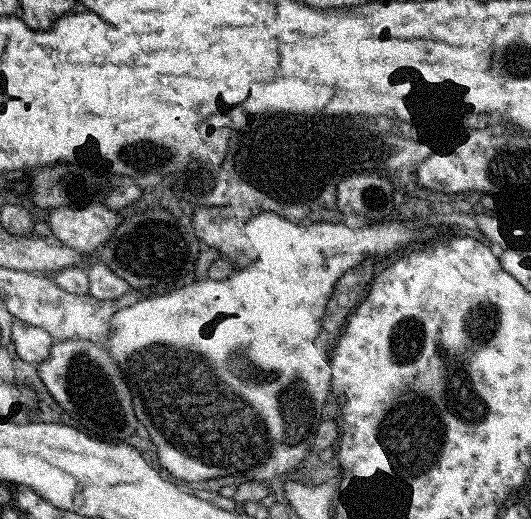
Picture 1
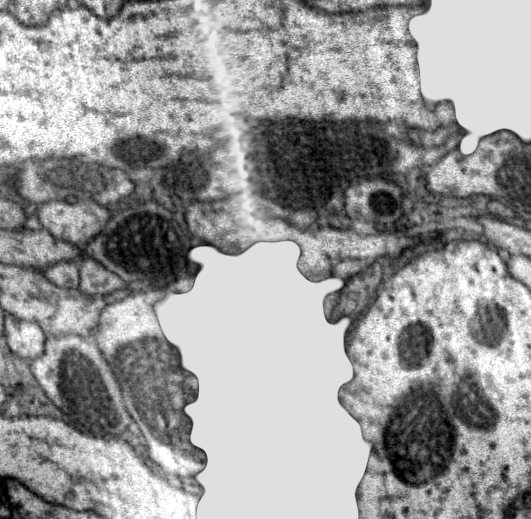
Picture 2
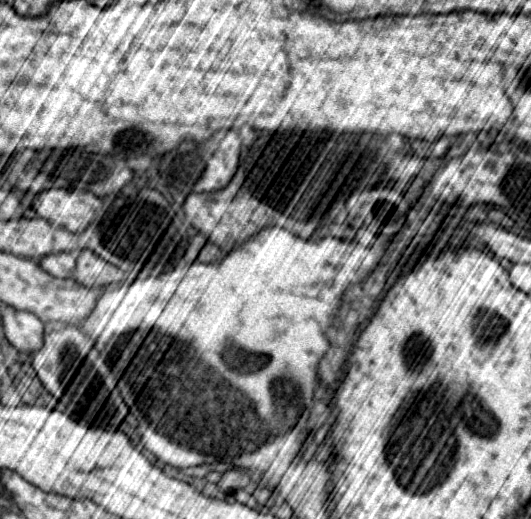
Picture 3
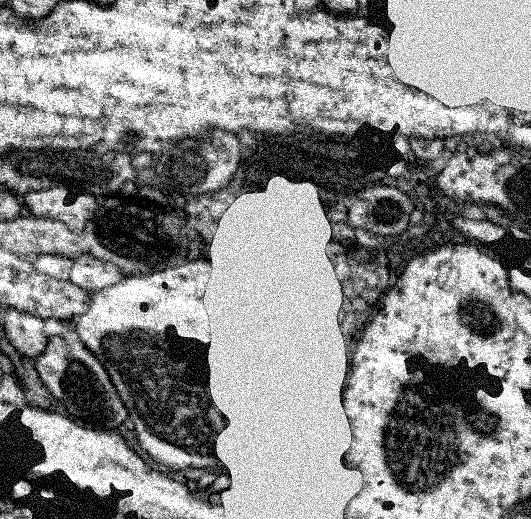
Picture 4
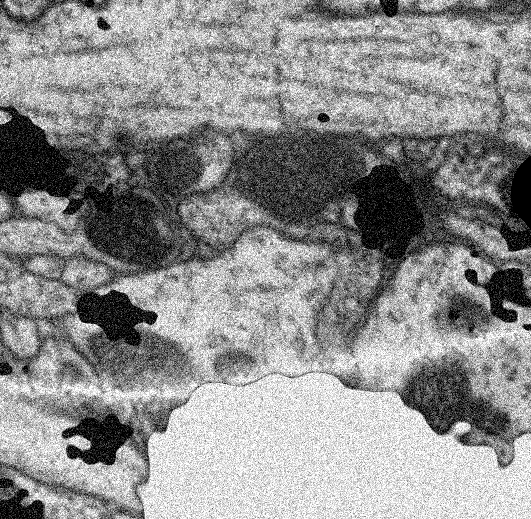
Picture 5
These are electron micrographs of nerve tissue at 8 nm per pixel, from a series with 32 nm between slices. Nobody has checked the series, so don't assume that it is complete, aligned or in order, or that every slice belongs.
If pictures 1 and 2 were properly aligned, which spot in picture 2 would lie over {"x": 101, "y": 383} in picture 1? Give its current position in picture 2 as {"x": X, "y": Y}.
{"x": 93, "y": 378}

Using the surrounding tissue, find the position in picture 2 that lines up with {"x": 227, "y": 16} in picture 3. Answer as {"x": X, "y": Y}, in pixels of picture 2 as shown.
{"x": 222, "y": 7}

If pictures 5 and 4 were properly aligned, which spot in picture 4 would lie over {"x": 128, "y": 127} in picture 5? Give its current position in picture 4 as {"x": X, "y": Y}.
{"x": 135, "y": 127}

